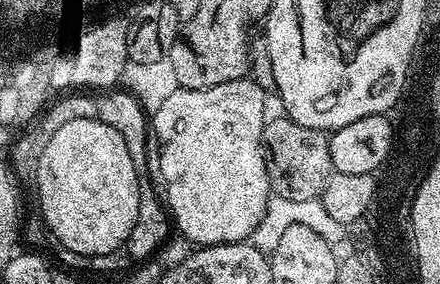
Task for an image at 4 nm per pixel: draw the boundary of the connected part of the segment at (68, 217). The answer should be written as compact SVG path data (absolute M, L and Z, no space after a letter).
M96 117L67 121L67 125L61 126L55 137L47 141L47 149L43 149L43 157L39 157L35 190L46 226L64 250L80 255L111 255L121 250L132 235L139 217L141 194L137 166L131 161L131 153L127 153L123 137L119 137L111 125Z

